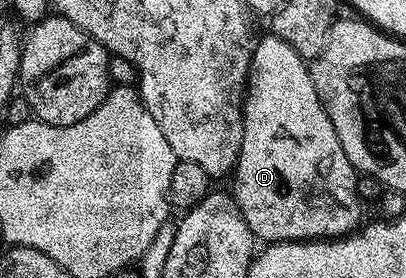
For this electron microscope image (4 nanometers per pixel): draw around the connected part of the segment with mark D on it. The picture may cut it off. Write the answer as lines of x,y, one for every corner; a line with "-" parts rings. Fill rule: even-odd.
267,36
255,42
248,68
242,147
234,170
235,201
254,237
264,243
346,237
361,224
362,202
356,190
356,168
346,159
346,151
342,151
342,143
338,143
338,131
334,131
334,123
330,115
326,115
322,99
318,99
309,62
300,57
286,39

